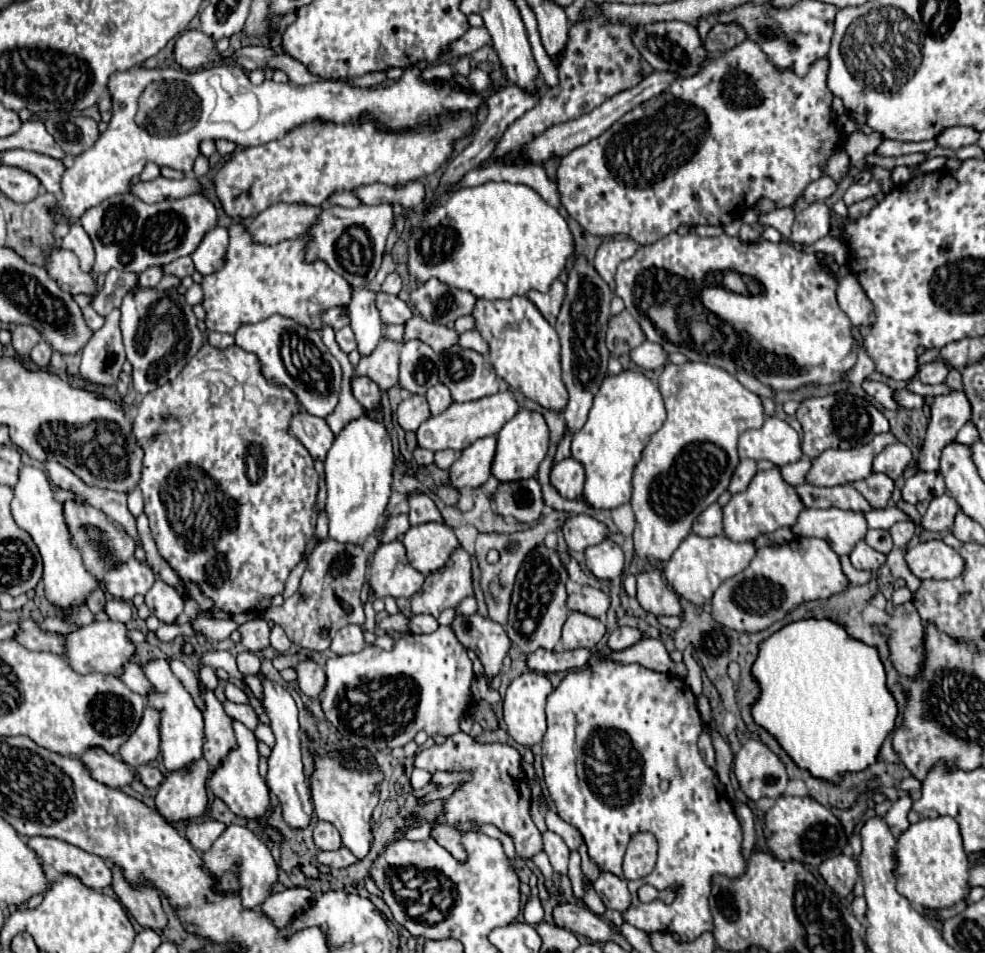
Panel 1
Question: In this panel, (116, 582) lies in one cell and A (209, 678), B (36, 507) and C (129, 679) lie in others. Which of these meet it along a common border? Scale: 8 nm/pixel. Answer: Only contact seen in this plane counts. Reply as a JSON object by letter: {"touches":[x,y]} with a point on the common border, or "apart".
{"A":"apart","B":{"touches":[76,547]},"C":"apart"}

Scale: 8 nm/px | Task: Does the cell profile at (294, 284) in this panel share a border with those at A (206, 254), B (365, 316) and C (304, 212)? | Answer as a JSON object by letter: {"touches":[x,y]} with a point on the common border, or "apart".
{"A":{"touches":[223,256]},"B":{"touches":[350,298]},"C":{"touches":[269,244]}}

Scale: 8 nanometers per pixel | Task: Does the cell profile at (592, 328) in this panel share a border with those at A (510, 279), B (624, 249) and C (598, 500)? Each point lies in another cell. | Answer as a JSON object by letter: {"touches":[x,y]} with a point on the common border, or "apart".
{"A":{"touches":[570,259]},"B":{"touches":[602,276]},"C":{"touches":[591,405]}}

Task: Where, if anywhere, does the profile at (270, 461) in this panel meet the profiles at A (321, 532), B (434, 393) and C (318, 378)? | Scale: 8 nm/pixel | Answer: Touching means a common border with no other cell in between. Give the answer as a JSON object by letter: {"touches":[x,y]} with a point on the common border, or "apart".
{"A":{"touches":[315,524]},"B":"apart","C":{"touches":[264,376]}}

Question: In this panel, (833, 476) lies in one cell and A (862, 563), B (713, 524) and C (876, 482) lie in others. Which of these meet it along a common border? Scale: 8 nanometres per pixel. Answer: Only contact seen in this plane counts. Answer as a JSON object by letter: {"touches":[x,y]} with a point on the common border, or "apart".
{"A":"apart","B":"apart","C":{"touches":[862,478]}}

